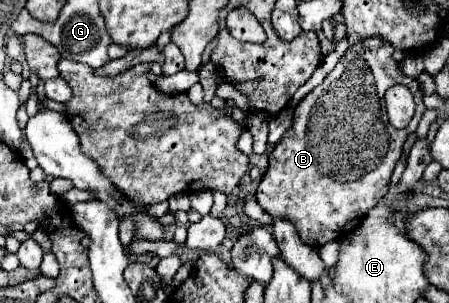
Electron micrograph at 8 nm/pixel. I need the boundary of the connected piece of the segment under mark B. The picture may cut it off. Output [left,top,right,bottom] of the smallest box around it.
[256,38,426,248]

